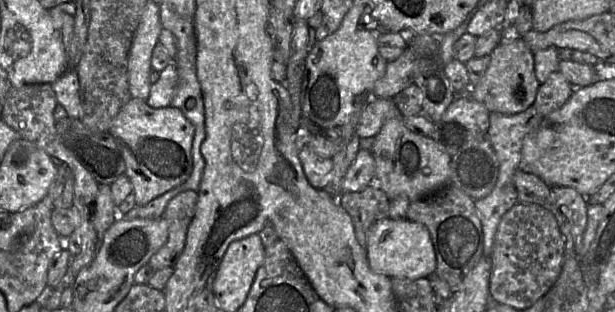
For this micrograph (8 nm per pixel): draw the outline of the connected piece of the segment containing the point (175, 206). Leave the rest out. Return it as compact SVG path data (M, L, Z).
M186 190L173 197L161 215L168 228L166 243L151 257L148 264L153 271L174 267L186 244L189 224L195 214L198 194Z

